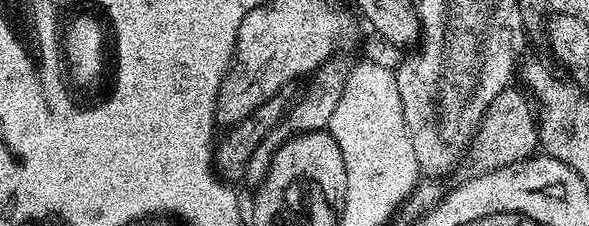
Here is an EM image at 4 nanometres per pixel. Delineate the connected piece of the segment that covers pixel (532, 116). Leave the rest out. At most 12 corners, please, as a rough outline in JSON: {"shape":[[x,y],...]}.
{"shape":[[521,88],[500,91],[464,158],[471,174],[535,156],[536,109]]}

